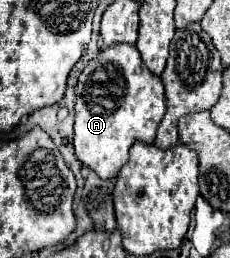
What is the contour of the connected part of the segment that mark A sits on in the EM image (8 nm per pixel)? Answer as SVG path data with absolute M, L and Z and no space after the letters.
M116 44L102 50L88 66L82 70L76 86L76 122L74 122L74 152L76 158L94 170L102 180L116 180L122 166L128 162L128 150L134 142L154 144L156 128L166 112L164 100L164 84L160 76L154 76L146 70L136 46L132 44Z

